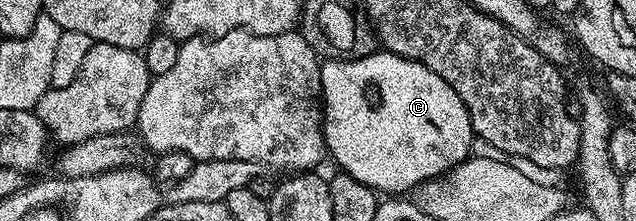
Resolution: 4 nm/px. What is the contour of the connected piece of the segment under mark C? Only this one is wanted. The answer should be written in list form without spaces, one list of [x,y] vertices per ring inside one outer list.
[[[384,50],[375,51],[370,56],[364,56],[358,60],[325,60],[321,66],[321,98],[323,101],[325,146],[328,155],[331,157],[331,160],[333,156],[334,162],[338,164],[336,167],[340,171],[346,172],[347,175],[359,182],[363,182],[378,194],[412,193],[418,184],[427,180],[434,180],[436,176],[444,176],[456,164],[461,164],[465,160],[470,159],[475,133],[471,126],[471,118],[469,117],[467,106],[463,106],[459,94],[455,94],[455,90],[451,90],[451,86],[447,82],[443,82],[443,78],[439,78],[439,74],[435,74],[435,70],[423,66],[417,60],[408,60],[402,56],[395,55],[393,52]]]

